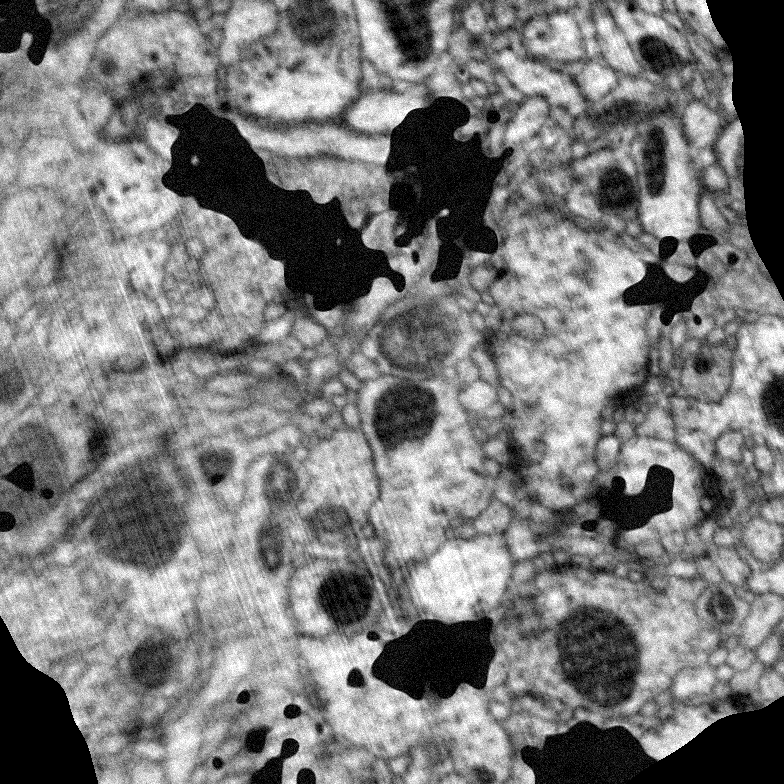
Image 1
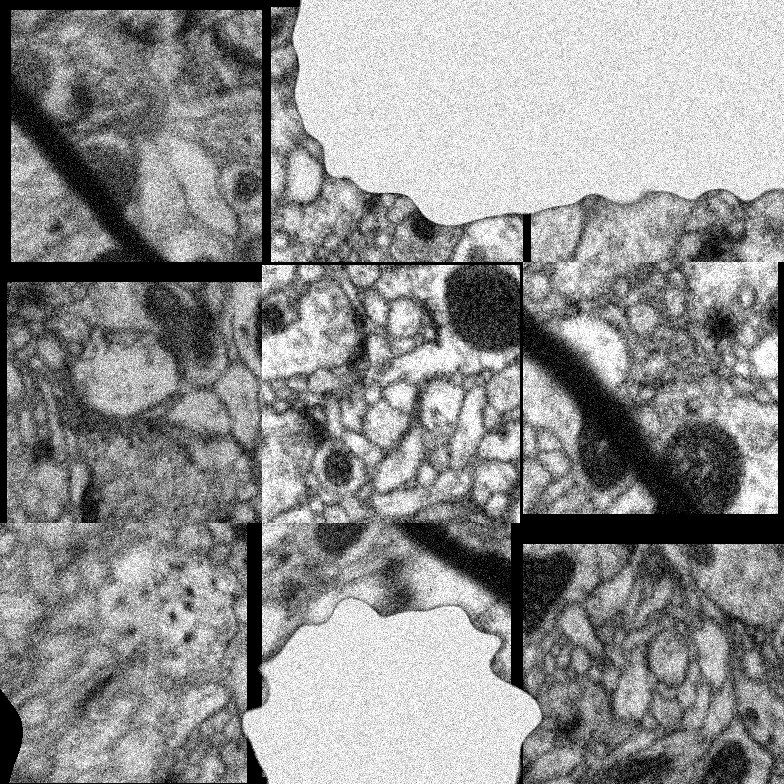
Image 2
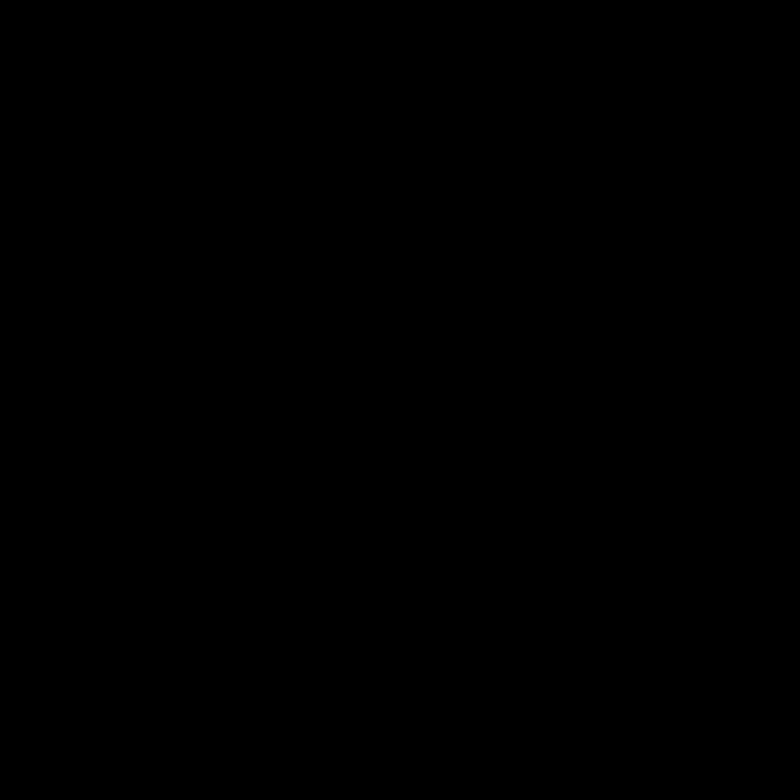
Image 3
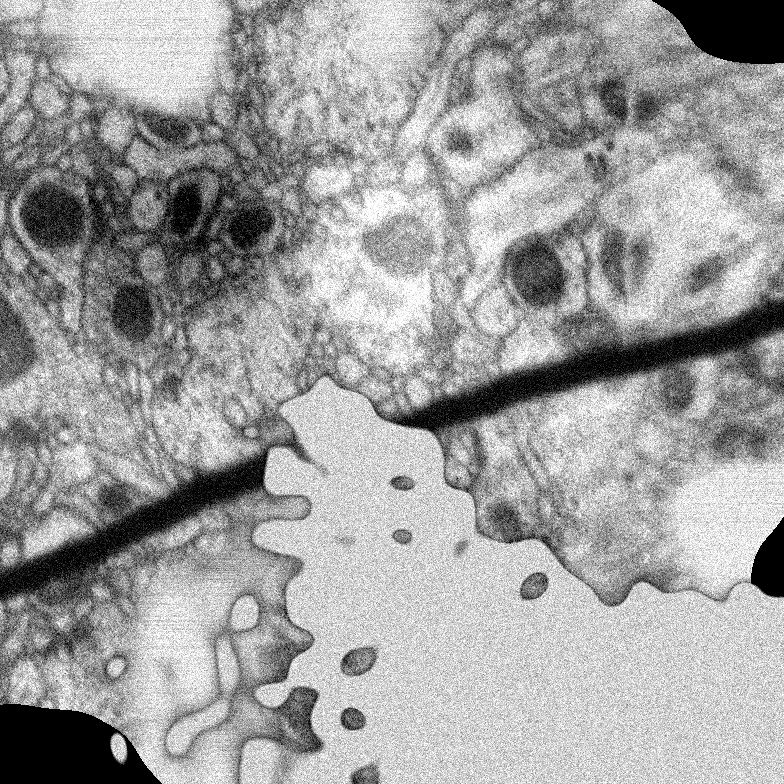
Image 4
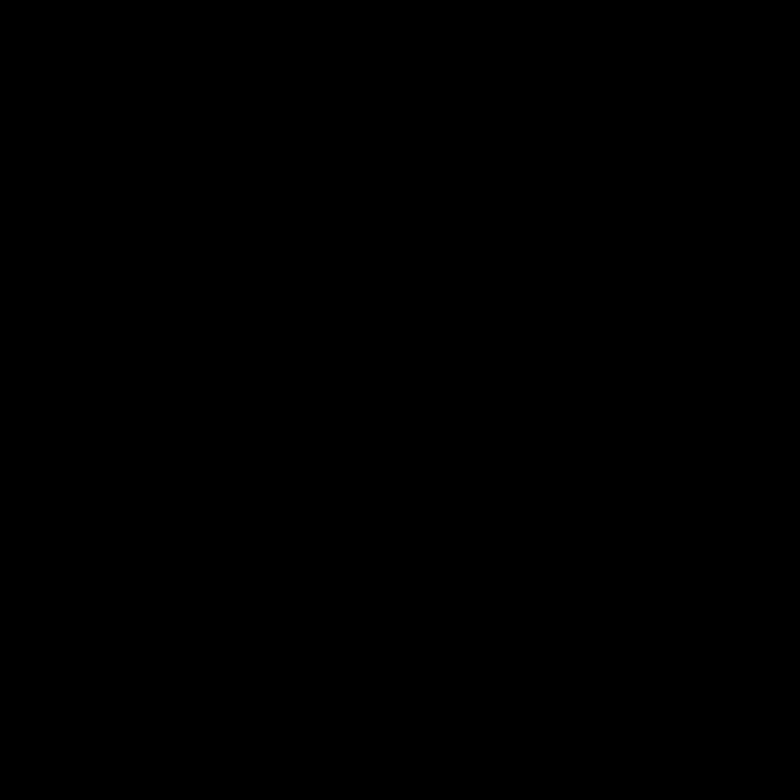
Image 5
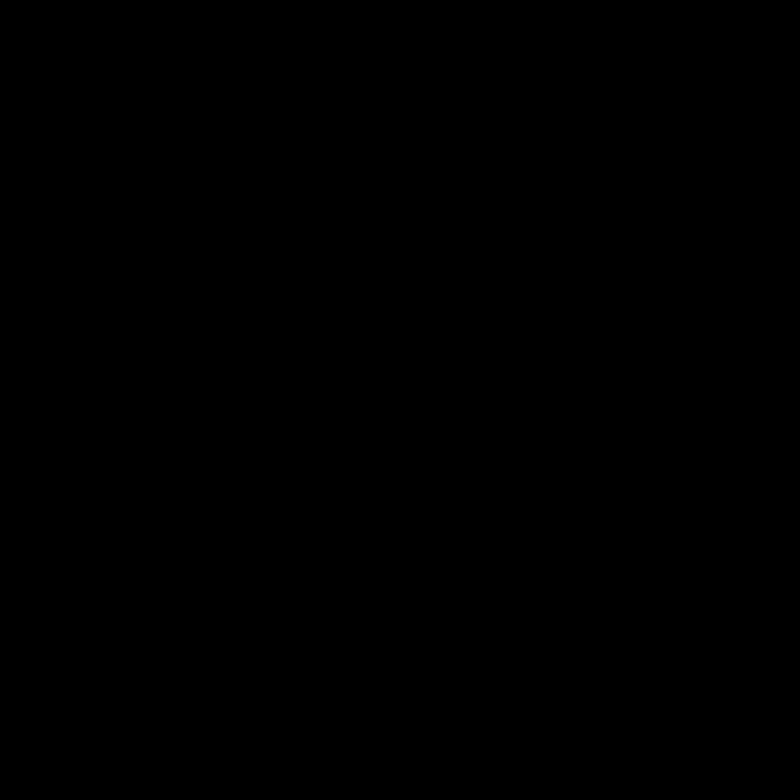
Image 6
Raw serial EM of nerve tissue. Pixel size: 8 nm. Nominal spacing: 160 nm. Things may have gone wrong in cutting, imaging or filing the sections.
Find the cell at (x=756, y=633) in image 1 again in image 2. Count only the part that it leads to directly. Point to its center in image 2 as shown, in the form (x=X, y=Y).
(x=401, y=468)

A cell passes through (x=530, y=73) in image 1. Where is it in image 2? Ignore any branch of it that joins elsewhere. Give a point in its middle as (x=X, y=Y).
(x=574, y=622)

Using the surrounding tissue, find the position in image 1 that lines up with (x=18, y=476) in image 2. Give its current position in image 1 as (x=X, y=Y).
(x=219, y=231)

